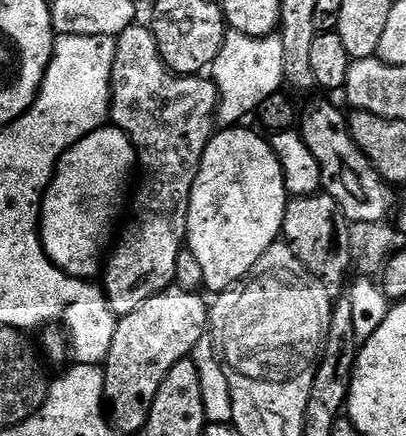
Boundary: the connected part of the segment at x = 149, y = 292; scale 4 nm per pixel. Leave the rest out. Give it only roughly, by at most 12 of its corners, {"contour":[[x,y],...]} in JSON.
{"contour":[[116,38],[140,186],[102,270],[117,318],[175,282],[220,92]]}

